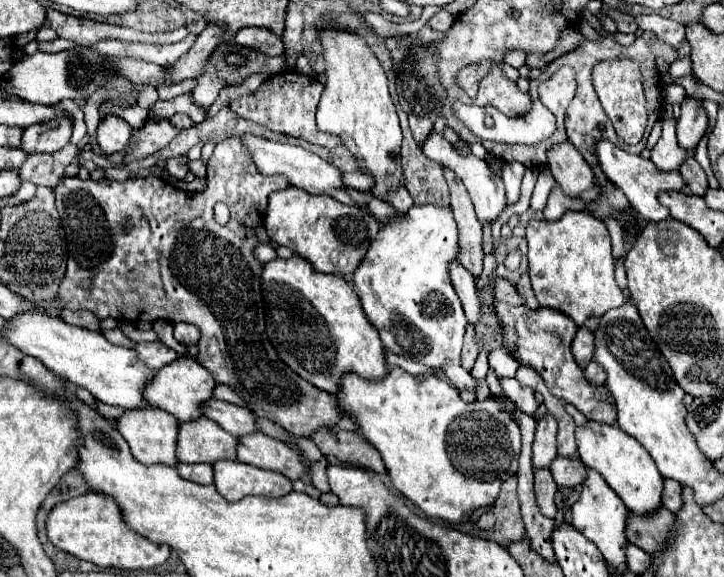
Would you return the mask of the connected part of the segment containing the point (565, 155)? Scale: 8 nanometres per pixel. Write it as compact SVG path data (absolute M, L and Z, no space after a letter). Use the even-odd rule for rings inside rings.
M563 141L561 145L553 145L553 149L549 149L549 169L563 193L569 197L577 197L581 191L595 187L591 167L571 141Z

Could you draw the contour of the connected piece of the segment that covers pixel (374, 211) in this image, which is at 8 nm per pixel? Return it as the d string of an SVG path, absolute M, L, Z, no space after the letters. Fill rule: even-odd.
M369 199L369 205L371 205L371 215L381 223L387 223L387 217L391 217L391 213L395 211L393 207L389 207L389 203L379 199Z

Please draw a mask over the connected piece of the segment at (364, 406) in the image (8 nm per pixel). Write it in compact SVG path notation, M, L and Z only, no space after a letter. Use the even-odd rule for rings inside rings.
M393 367L379 381L345 375L337 401L357 419L357 431L381 453L395 489L429 517L465 523L473 511L493 505L501 483L517 473L519 427L495 397L465 403L449 381L437 375L417 381Z

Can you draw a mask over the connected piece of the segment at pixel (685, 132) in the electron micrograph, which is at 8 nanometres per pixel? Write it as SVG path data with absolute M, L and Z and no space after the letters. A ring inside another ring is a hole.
M687 95L685 101L681 103L681 117L677 121L677 141L679 141L679 147L683 147L683 149L695 149L697 143L701 141L705 129L707 129L707 111L703 109L703 99Z

